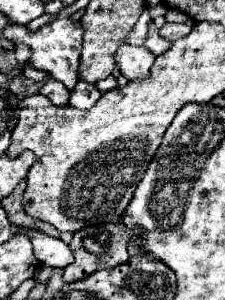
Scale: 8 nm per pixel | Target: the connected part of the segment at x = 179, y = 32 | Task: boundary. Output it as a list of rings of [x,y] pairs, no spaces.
[[[165,23],[159,31],[161,31],[161,37],[165,37],[167,41],[177,41],[181,37],[187,37],[191,29],[193,29],[191,23]]]

